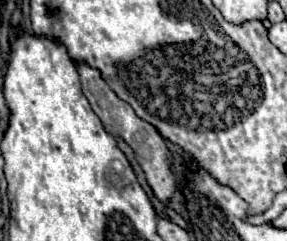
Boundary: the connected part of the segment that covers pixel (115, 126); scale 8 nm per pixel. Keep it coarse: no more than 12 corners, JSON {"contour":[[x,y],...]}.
{"contour":[[78,64],[82,92],[106,130],[132,146],[154,196],[176,190],[160,132]]}

